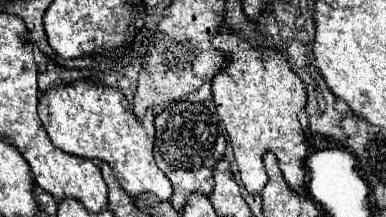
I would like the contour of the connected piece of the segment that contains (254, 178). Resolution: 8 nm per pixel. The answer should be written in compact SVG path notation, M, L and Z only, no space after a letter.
M219 32L213 46L225 54L225 68L213 78L213 102L221 116L233 154L241 172L243 186L249 194L261 194L265 186L263 156L273 152L279 168L293 190L305 186L305 132L299 122L299 112L305 108L305 88L299 76L293 74L287 60L273 50L255 50L235 34Z

